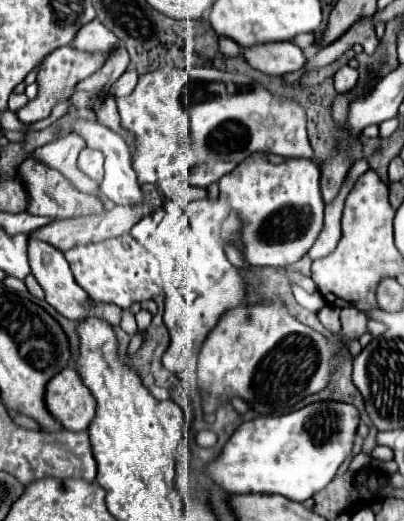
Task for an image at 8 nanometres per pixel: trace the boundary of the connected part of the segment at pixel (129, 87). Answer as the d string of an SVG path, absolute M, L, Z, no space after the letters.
M128 70L128 72L122 74L120 80L110 88L110 94L116 96L116 98L120 98L120 96L128 96L128 94L134 90L136 82L138 82L138 74L134 74L134 70Z

